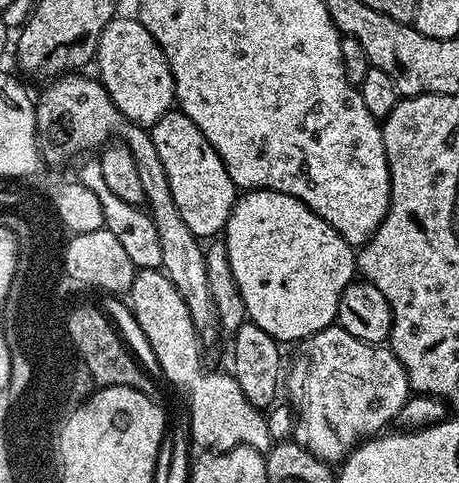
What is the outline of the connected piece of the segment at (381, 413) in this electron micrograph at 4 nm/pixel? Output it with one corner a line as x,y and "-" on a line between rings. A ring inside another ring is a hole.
333,325
311,335
299,344
296,356
292,359
292,368
286,371
286,387
288,395
300,414
300,423
308,434
306,446
312,454
317,455
323,463
339,464
348,458
353,447
365,437
375,436
395,420
396,414
406,405
410,398
410,388
406,369
398,361
398,357
387,345
377,345
358,341
358,337
350,337
346,329

